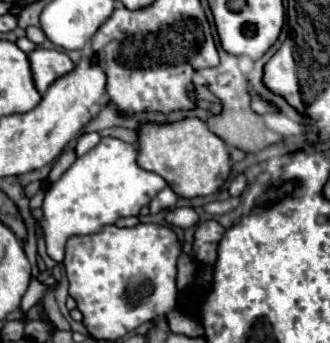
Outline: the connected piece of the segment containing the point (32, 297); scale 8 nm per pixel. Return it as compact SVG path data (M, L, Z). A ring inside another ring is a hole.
M31 280L31 284L29 284L29 290L25 292L25 296L23 296L23 300L21 300L21 312L23 312L23 318L21 318L21 322L25 322L27 320L27 312L43 298L43 294L45 294L45 286L43 284L39 284L37 280Z

